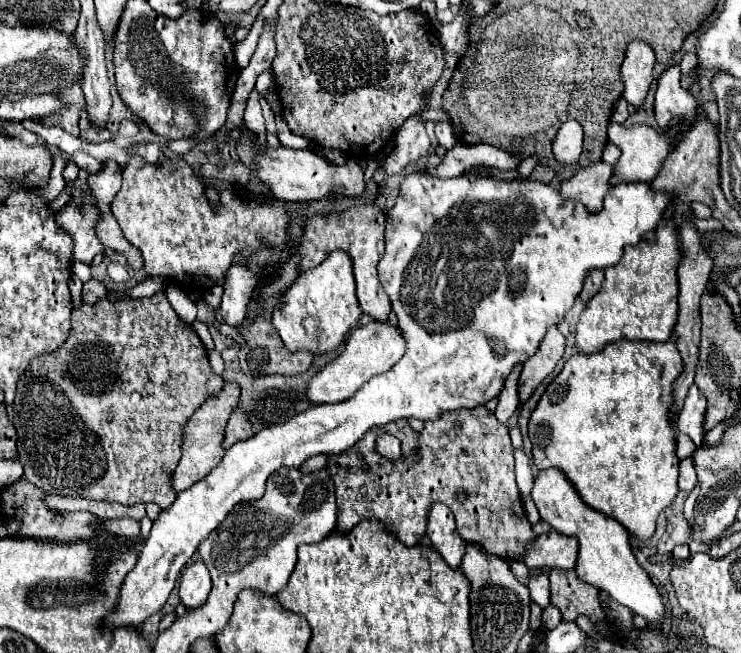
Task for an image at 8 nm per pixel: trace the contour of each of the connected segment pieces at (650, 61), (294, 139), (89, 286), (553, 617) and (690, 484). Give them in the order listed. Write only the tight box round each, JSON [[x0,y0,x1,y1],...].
[[622,42,654,106],[276,116,312,148],[82,280,110,302],[542,604,562,630],[678,458,696,492]]

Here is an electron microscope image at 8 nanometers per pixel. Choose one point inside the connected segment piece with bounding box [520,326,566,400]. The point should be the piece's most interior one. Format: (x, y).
(542, 363)

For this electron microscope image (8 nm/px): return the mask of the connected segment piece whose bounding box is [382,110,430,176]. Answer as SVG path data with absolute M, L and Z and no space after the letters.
M420 110L418 114L408 116L408 118L406 118L406 122L398 128L394 150L386 156L386 162L382 164L382 168L384 168L384 172L386 172L386 176L390 176L390 174L400 174L400 172L402 172L402 168L404 168L404 166L408 166L408 162L414 162L414 160L422 158L424 154L428 154L430 138L428 138L428 134L426 134L426 124L420 120L420 114L422 114L422 110Z

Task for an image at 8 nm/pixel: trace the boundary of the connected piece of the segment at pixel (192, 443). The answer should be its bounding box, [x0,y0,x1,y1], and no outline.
[172,382,240,492]

